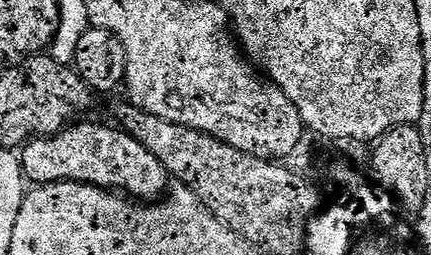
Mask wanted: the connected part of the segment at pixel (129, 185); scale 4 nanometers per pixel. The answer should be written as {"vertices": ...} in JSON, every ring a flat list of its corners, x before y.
{"vertices":[[92,121,76,124,69,124,52,137,38,137,28,142,28,158,25,156,22,164,29,182,49,185,55,181,80,181,84,185,97,185,100,189,123,191,141,203,152,203,165,196,170,185,169,173,138,139,119,127,111,129]]}

